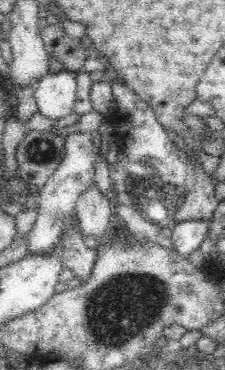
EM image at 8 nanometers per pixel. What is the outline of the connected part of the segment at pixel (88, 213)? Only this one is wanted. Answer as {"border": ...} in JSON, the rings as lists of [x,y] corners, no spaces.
{"border":[[[95,182],[78,200],[76,200],[74,214],[79,221],[79,228],[83,236],[93,236],[100,239],[112,216],[113,200],[104,197],[96,187]]]}

